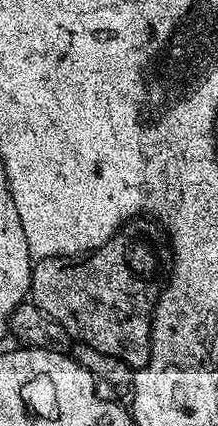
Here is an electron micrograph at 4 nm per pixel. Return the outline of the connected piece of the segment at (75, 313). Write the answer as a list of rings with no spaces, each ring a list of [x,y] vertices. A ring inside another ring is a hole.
[[[136,218],[89,253],[34,261],[29,300],[63,327],[72,341],[93,346],[101,354],[113,354],[113,358],[121,358],[132,370],[138,370],[151,357],[151,322],[170,262],[171,245],[163,229],[150,218]]]

